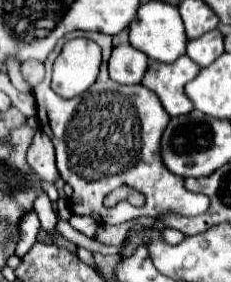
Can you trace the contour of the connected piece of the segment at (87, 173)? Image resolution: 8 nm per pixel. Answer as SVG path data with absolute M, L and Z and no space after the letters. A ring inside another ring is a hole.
M76 31L76 33L70 33L70 35L64 35L54 51L48 55L46 59L46 77L40 85L34 87L34 97L36 97L36 105L38 105L38 113L36 113L36 119L38 119L38 125L40 129L50 135L52 143L54 143L54 149L56 149L56 167L60 171L60 177L74 189L72 197L70 197L70 209L72 213L76 215L90 215L94 221L98 221L100 225L104 223L124 223L124 221L130 221L130 219L136 219L136 217L142 217L142 215L148 215L148 217L158 217L162 213L176 213L176 215L200 215L208 209L210 201L206 195L200 195L200 193L192 193L192 191L186 191L184 189L184 179L182 177L176 177L172 175L160 161L160 137L162 137L162 131L166 129L168 121L170 121L170 115L162 109L162 103L158 101L158 97L146 89L144 85L118 85L114 83L110 77L108 77L108 57L110 57L110 51L112 51L112 37L110 35L104 35L104 33L86 33L86 31ZM74 37L86 37L86 39L92 39L100 45L102 49L102 67L100 67L100 75L96 79L96 85L90 87L84 95L80 97L74 97L74 99L64 99L60 95L56 95L52 89L50 89L50 75L52 75L52 63L54 59L58 57L62 45ZM122 183L128 183L132 185L134 189L138 189L140 193L146 195L146 205L144 207L112 207L108 209L104 205L104 197L114 191L118 185Z

